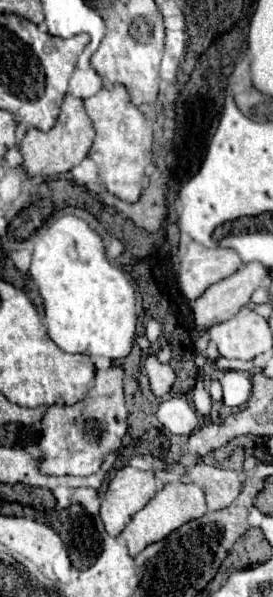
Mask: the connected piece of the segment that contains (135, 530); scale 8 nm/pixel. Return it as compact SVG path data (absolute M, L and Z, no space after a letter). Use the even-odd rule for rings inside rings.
M184 482L166 484L138 514L134 514L134 518L130 520L130 524L124 528L122 538L126 540L128 554L130 556L136 556L148 544L154 544L154 542L164 540L170 532L174 532L182 524L186 524L190 520L196 520L196 518L202 518L204 514L206 514L204 492L196 484L184 484Z

